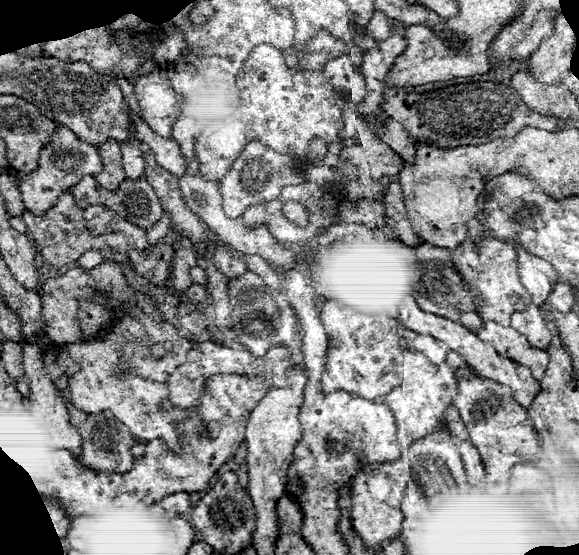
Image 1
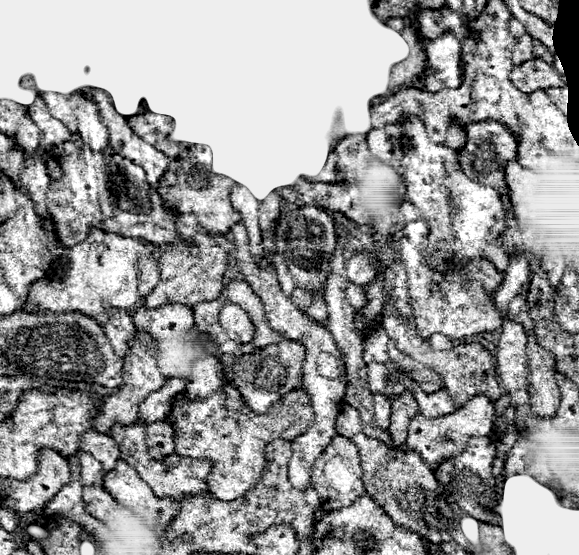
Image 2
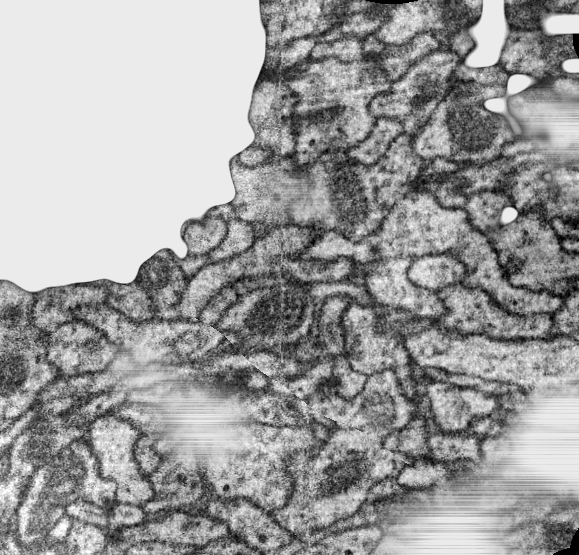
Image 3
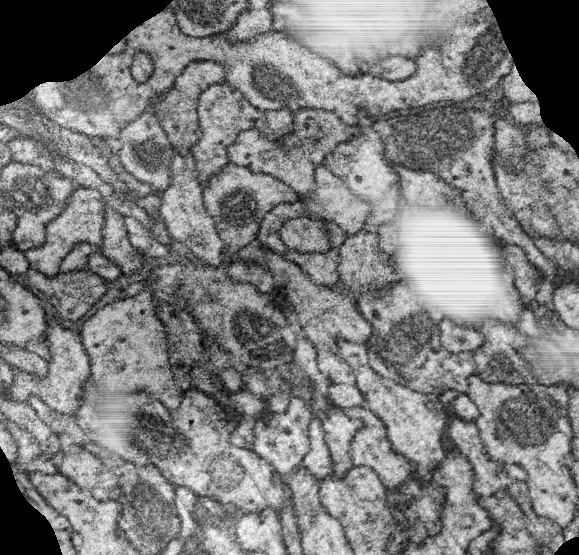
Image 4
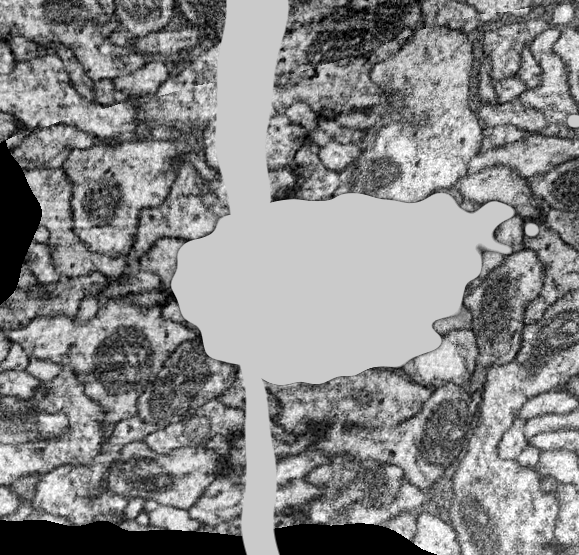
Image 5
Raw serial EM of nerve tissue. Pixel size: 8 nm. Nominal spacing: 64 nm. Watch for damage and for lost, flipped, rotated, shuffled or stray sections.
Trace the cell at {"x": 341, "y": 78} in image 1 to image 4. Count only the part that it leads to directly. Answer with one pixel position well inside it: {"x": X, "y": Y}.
{"x": 293, "y": 160}

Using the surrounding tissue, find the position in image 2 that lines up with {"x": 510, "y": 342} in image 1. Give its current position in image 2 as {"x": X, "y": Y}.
{"x": 74, "y": 113}

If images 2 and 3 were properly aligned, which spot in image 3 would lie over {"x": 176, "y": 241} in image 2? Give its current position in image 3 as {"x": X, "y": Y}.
{"x": 288, "y": 180}

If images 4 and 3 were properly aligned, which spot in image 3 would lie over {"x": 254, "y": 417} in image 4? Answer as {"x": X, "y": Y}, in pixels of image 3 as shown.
{"x": 343, "y": 359}

